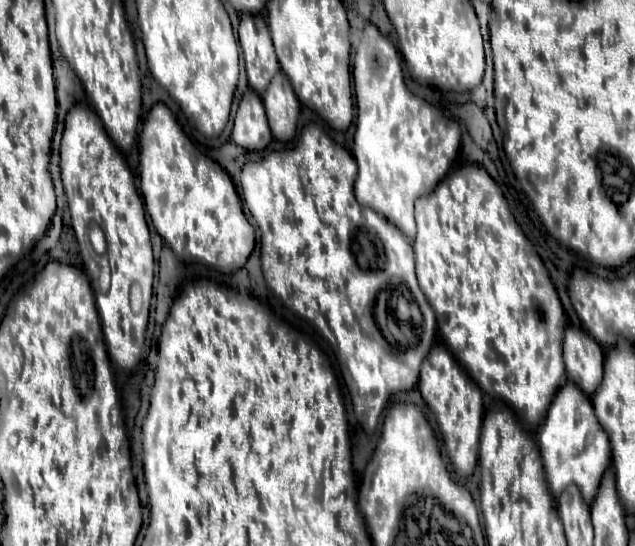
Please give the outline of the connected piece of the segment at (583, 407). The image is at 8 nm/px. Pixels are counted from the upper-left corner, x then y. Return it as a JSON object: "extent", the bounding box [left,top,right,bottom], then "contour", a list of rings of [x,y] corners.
{"extent":[538,380,610,504],"contour":[[[568,380],[552,400],[548,414],[538,432],[538,446],[540,446],[548,486],[554,492],[554,498],[568,484],[576,484],[584,500],[590,504],[598,490],[600,478],[610,464],[608,436],[604,436],[604,432],[600,432],[600,424],[596,424],[596,414],[592,412],[590,398],[584,396],[584,392],[580,392],[580,388],[572,384],[572,380]]]}

